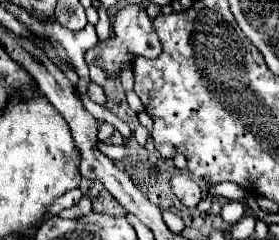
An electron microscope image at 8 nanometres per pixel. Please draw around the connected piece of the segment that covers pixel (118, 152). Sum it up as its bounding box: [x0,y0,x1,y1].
[97,142,126,160]

